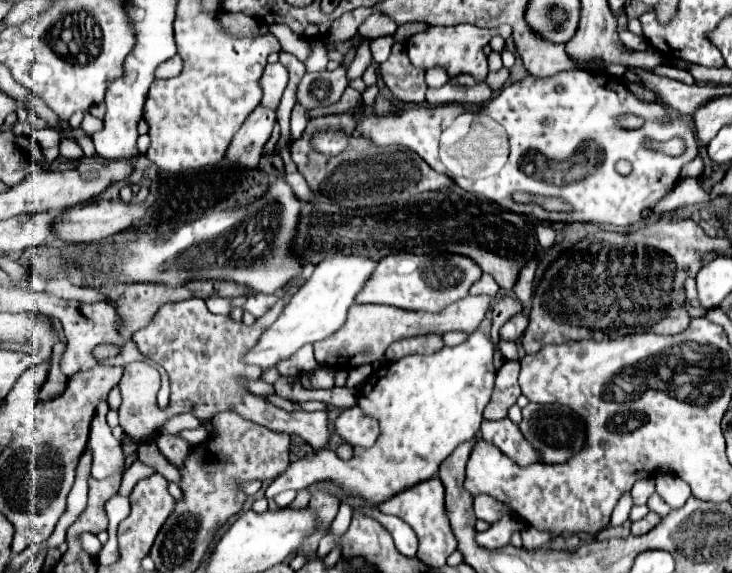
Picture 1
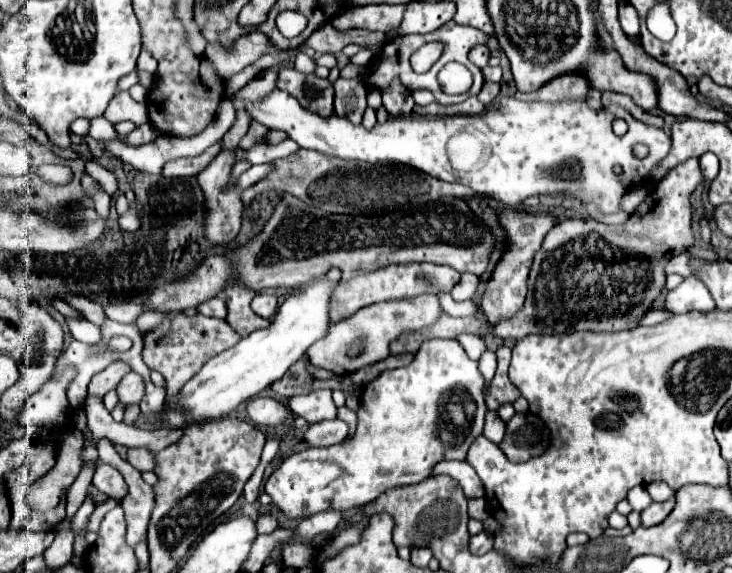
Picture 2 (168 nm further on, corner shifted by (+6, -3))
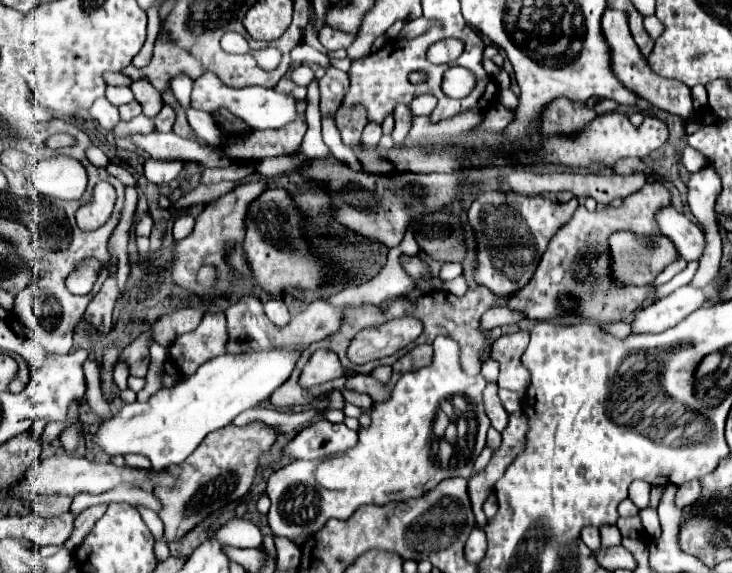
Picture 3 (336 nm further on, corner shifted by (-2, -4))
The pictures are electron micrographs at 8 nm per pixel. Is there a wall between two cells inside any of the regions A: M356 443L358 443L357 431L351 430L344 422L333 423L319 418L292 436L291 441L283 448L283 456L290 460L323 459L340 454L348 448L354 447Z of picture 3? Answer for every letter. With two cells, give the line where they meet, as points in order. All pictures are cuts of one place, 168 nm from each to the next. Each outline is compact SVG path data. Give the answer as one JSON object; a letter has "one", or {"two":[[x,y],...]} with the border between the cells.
{"A":"one"}

